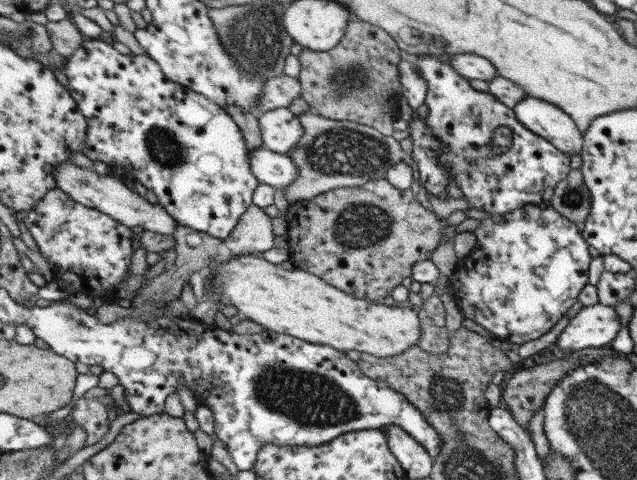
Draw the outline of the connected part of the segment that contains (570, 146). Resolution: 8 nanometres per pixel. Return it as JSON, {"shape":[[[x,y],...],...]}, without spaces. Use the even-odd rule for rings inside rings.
{"shape":[[[527,96],[517,102],[514,112],[532,133],[543,137],[570,156],[581,151],[583,134],[564,111],[545,100]]]}

